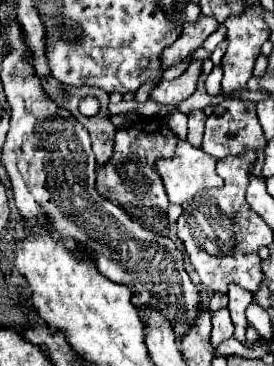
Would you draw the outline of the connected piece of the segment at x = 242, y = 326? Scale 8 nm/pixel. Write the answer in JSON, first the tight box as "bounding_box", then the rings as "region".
{"bounding_box":[229,286,253,348],"region":[[[229,286],[229,312],[231,312],[231,320],[235,324],[235,334],[233,338],[239,340],[243,346],[253,348],[253,344],[247,344],[245,338],[245,330],[247,330],[247,318],[245,318],[245,310],[247,306],[253,302],[253,294],[243,290],[241,286]]]}

